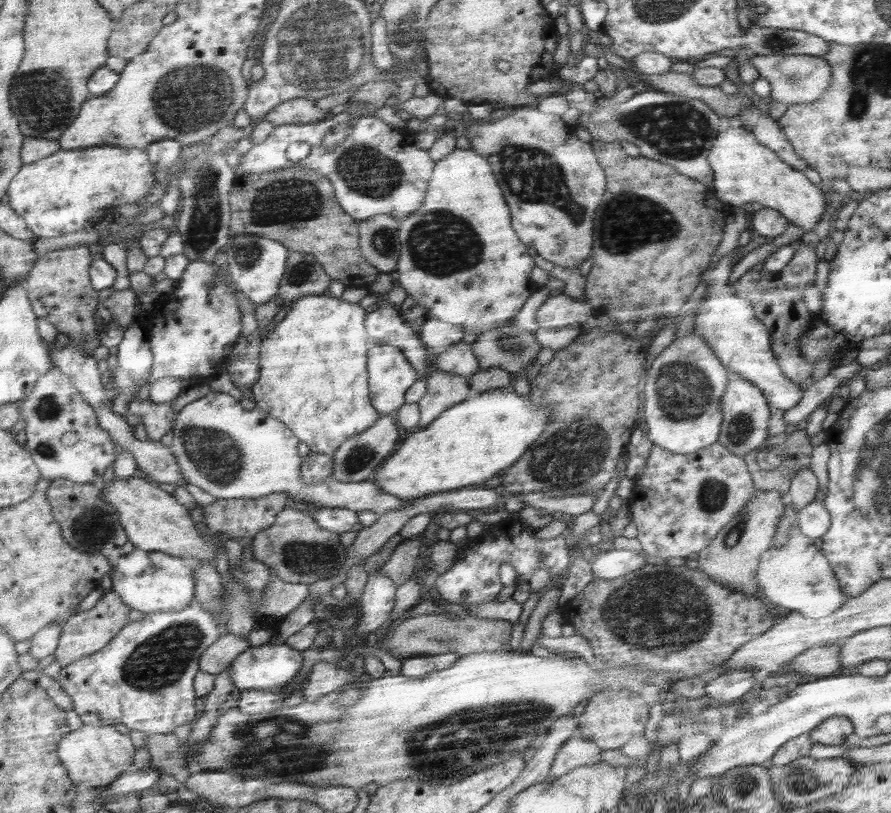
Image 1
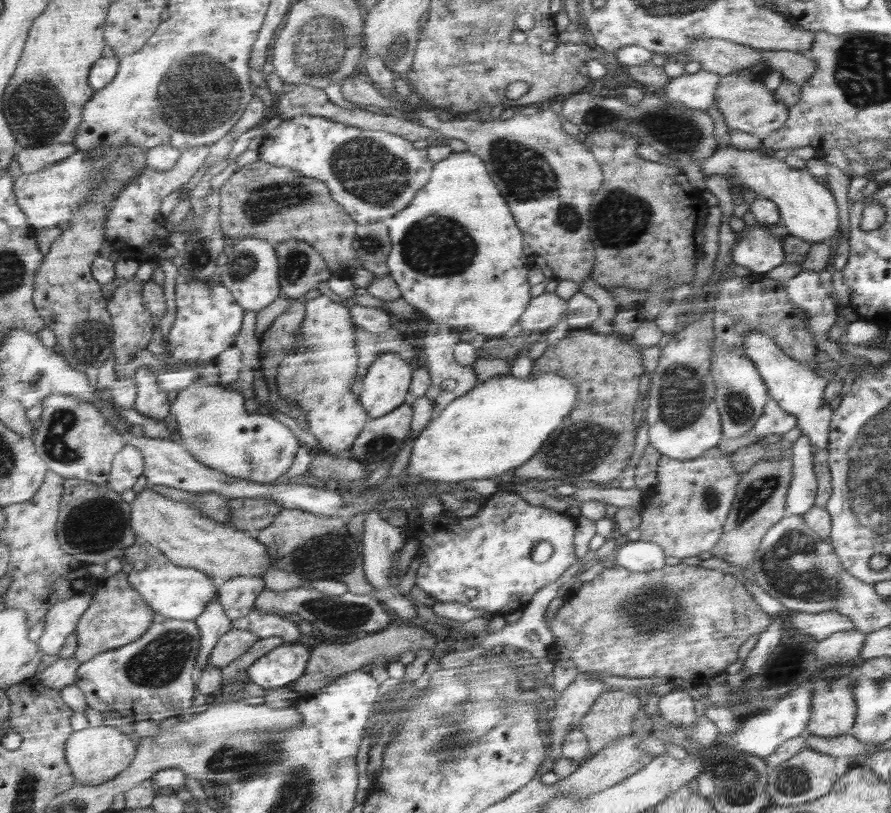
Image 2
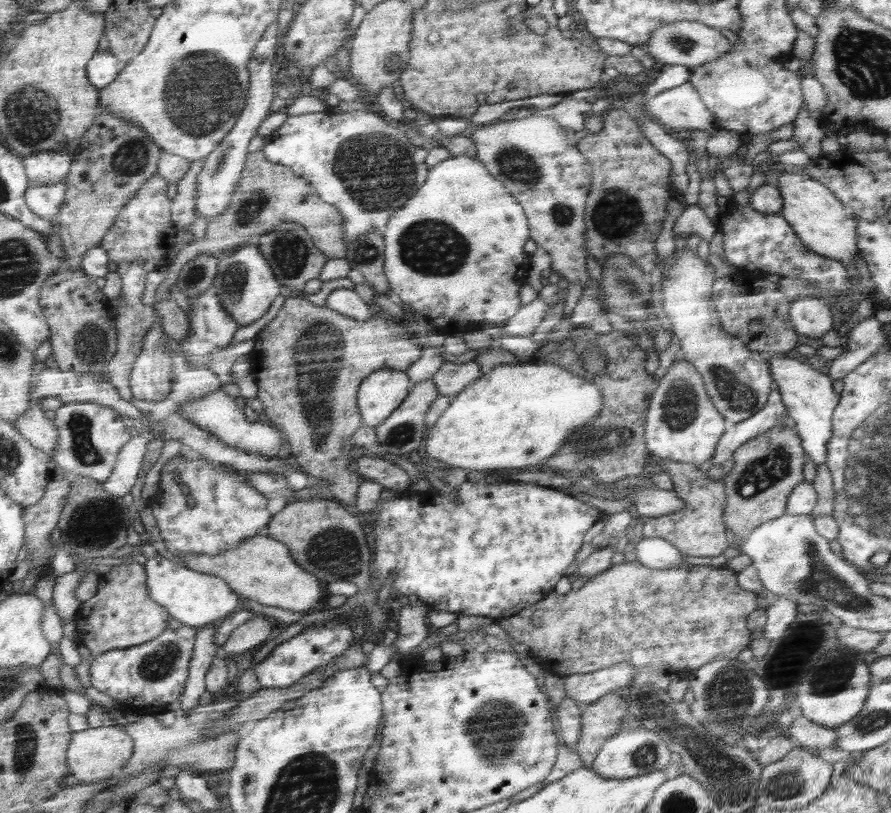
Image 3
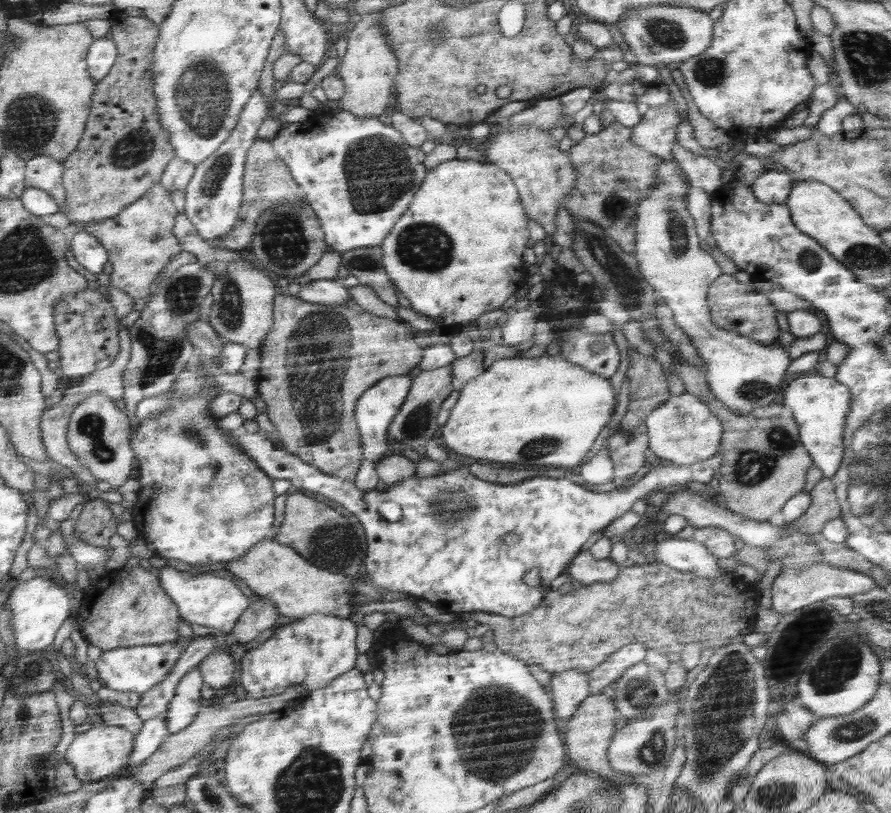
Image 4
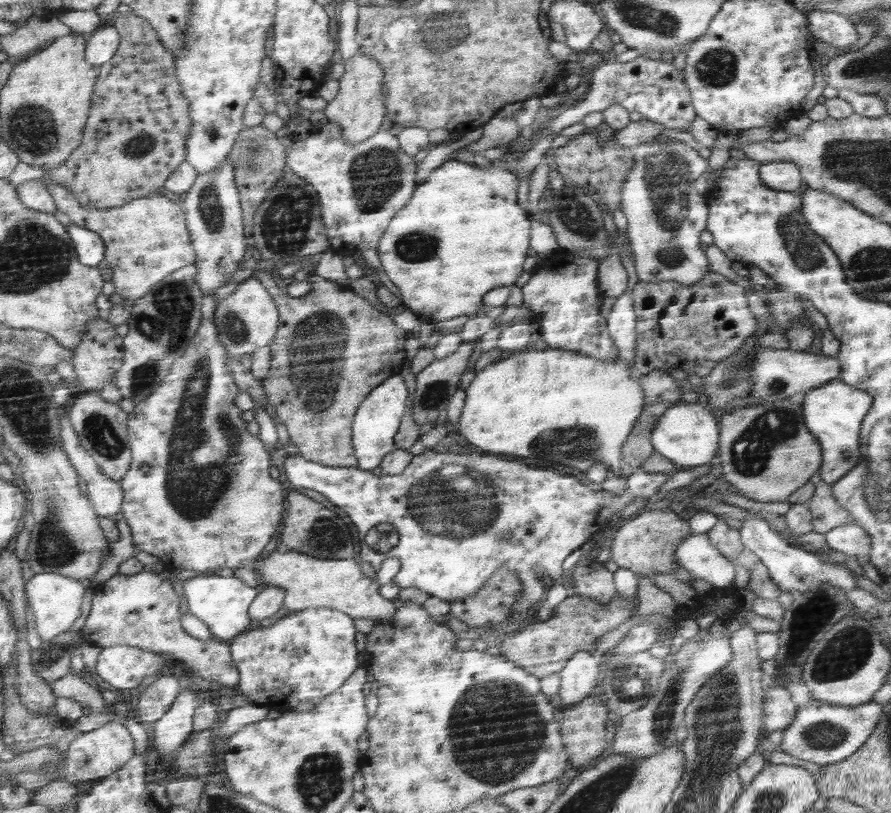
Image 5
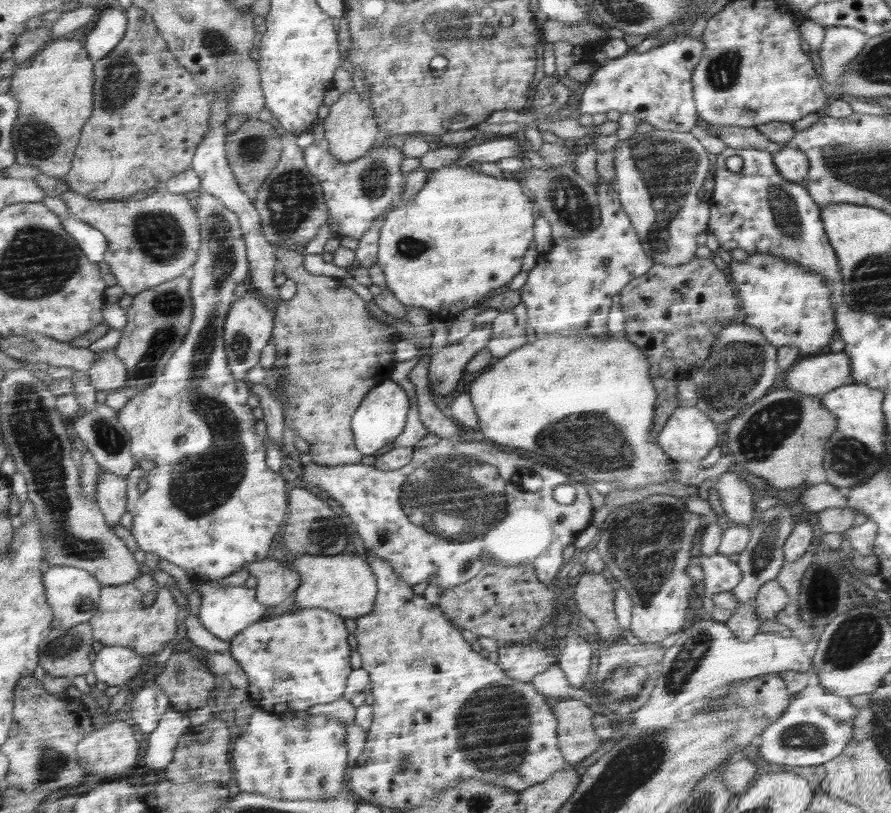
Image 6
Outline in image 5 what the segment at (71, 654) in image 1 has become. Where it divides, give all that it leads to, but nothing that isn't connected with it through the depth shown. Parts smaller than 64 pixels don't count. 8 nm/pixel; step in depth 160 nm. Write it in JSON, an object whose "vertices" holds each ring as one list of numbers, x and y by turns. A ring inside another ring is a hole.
{"vertices":[[143,570,137,574,122,575,116,573,108,581,94,588,94,596,91,605,91,611,86,619,84,627,79,630,80,637,84,643,98,645,103,649,116,645,135,646,145,651,166,652,170,653,186,663,193,673,199,674,202,678,208,679,215,687,231,687,239,683,239,671,234,665,231,655,230,645,224,640,216,638,200,640,189,635,182,628,180,597,172,588,171,581,163,579,162,576,152,570]]}

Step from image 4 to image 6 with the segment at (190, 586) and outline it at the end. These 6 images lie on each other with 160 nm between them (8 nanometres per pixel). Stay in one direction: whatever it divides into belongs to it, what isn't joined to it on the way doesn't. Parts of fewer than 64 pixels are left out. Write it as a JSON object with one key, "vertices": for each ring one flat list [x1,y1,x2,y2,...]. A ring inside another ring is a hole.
{"vertices":[[204,581,197,583,194,589,201,596,199,619,202,626,222,640,230,642,247,629,255,625,261,619,268,619,272,614,273,606,259,602,255,587,244,586,220,586,218,581]]}

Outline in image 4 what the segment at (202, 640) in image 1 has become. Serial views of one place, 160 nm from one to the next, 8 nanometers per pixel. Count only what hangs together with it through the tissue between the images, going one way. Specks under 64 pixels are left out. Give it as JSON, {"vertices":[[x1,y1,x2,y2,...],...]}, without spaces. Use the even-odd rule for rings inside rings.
{"vertices":[[176,642,119,647,103,651,102,656,95,663,95,668,100,680,106,684,106,688,120,690,120,692,138,692,143,695,171,674,184,651,184,646]]}

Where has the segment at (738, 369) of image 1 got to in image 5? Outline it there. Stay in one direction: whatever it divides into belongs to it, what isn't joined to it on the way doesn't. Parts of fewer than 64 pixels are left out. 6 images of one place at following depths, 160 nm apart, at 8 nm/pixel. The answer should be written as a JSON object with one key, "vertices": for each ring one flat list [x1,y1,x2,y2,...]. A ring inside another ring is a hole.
{"vertices":[[840,378,827,385,808,390,805,396,804,414,806,424,823,446,823,465,820,467,822,482,833,485,848,472,863,462,864,439,862,438,863,422,875,404,875,396,857,387,849,386]]}

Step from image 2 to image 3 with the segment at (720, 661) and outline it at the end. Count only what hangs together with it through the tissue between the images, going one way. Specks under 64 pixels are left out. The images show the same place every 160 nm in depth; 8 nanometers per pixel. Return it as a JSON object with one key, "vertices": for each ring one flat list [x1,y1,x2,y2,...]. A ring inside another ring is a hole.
{"vertices":[[637,560,626,561,619,565,612,565,604,573,600,573,598,577,589,579,580,589,570,591,564,595,558,595,554,591,548,594,542,602,532,605,530,608,524,609,522,612,509,618,501,618,498,624,504,629,506,634,510,634,514,640,529,646,529,654,532,658,539,661,547,673,556,673,560,676,592,673,602,668,618,665,619,663,630,663,634,665,638,672,640,668,657,667,660,670,670,673,678,673,688,675,694,671,698,671,700,667,708,665,717,658,737,658,738,654,750,644,750,630,746,626,748,622,748,614,752,614,754,610,758,610,758,602,756,602,756,594,748,592,738,586,736,578,737,573,725,566,713,567,711,565,685,565,680,567,672,567,667,569,654,569,640,564]]}

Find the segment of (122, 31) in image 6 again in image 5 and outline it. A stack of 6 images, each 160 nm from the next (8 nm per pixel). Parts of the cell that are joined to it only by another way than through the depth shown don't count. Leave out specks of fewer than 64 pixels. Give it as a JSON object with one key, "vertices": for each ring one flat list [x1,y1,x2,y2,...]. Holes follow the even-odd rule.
{"vertices":[[107,22,92,33,87,41,86,60,94,66,106,64,115,57,122,42,122,36,117,27]]}

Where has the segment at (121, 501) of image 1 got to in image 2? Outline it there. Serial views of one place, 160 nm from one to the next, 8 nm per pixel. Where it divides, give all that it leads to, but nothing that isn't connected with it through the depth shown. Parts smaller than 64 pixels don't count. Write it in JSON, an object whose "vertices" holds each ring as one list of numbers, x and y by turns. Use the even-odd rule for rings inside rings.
{"vertices":[[151,487,136,493,131,505,131,528,137,539,163,551,178,566,197,568,212,577,251,576,263,578,266,569,274,565,266,543,228,525,204,518,200,509,186,501,174,501,156,493]]}

